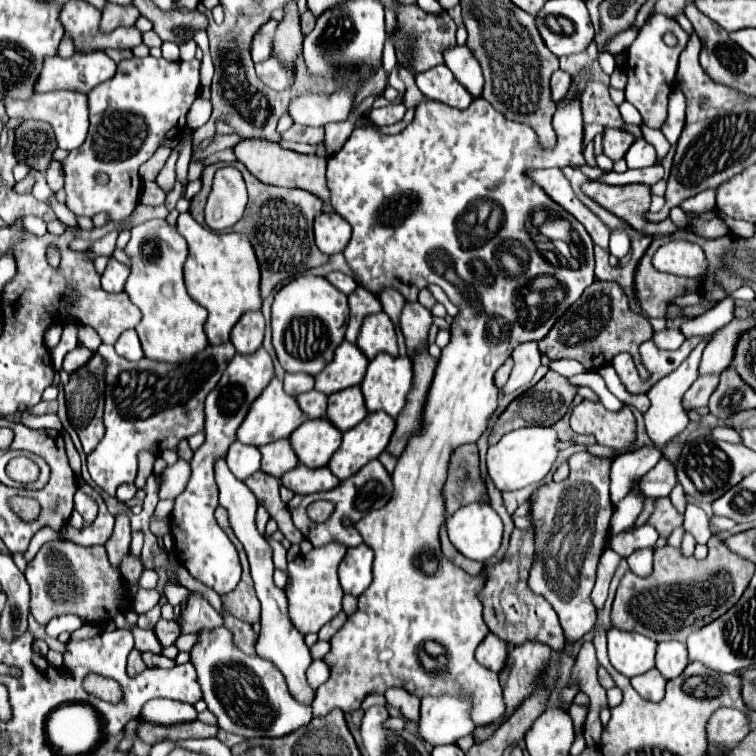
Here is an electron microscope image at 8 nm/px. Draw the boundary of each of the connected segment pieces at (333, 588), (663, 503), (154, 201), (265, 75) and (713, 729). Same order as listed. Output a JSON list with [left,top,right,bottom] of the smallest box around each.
[[286,542,346,634],[648,498,684,538],[140,182,166,206],[256,56,294,90],[708,708,750,748]]

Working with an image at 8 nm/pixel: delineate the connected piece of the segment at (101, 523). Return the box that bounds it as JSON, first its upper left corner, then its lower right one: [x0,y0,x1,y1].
[62,483,114,546]

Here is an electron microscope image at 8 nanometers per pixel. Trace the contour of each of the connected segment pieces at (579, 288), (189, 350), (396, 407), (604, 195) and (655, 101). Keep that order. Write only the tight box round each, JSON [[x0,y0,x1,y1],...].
[[312,97,594,726],[124,220,208,362],[360,354,412,418],[582,180,658,236],[625,14,688,128]]

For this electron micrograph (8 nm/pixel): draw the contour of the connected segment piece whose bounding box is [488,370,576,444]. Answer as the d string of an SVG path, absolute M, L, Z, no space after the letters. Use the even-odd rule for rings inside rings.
M550 370L536 386L532 386L530 390L520 394L516 400L512 400L510 406L498 416L498 420L494 422L494 428L488 436L488 444L496 444L504 434L524 428L524 426L552 426L552 424L556 424L568 412L574 396L576 396L576 386L570 386L566 378L562 378L560 374Z

